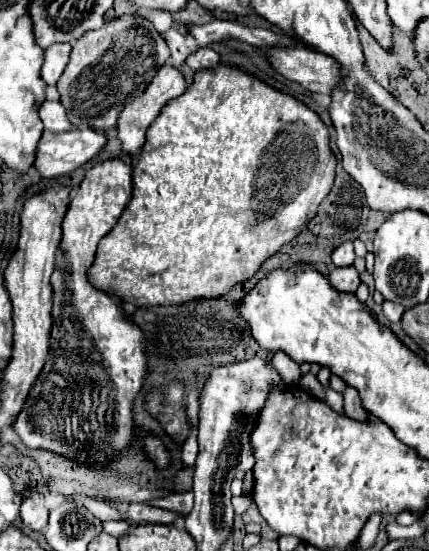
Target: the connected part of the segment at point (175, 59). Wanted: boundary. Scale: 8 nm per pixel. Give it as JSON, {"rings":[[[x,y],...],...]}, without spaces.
{"rings":[[[174,28],[166,30],[166,32],[162,34],[162,38],[166,40],[166,44],[168,44],[170,52],[172,52],[172,56],[170,56],[170,64],[174,64],[176,68],[180,68],[180,66],[186,62],[188,54],[194,52],[194,48],[190,48],[186,36],[182,36],[182,34],[180,34],[178,30],[174,30]]]}

